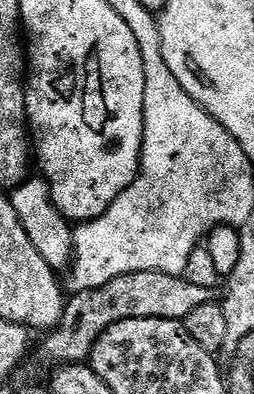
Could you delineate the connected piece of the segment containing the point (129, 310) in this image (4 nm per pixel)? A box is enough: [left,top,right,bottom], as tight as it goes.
[38,271,215,367]

